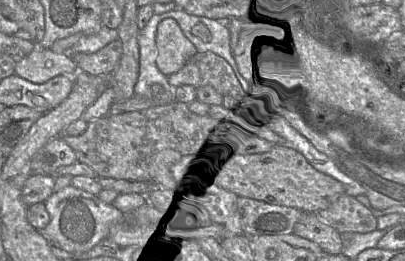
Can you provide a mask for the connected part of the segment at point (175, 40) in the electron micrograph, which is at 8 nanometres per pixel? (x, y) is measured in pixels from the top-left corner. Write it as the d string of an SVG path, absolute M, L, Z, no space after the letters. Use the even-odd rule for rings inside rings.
M167 18L157 30L157 67L167 77L181 70L197 53L175 19Z

